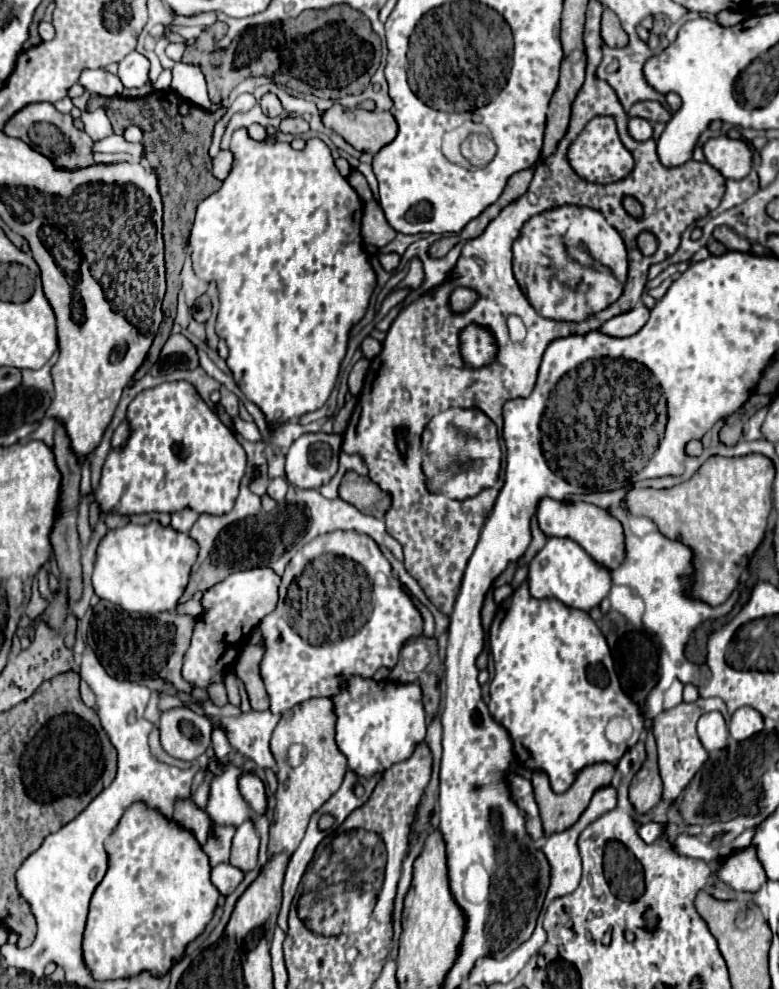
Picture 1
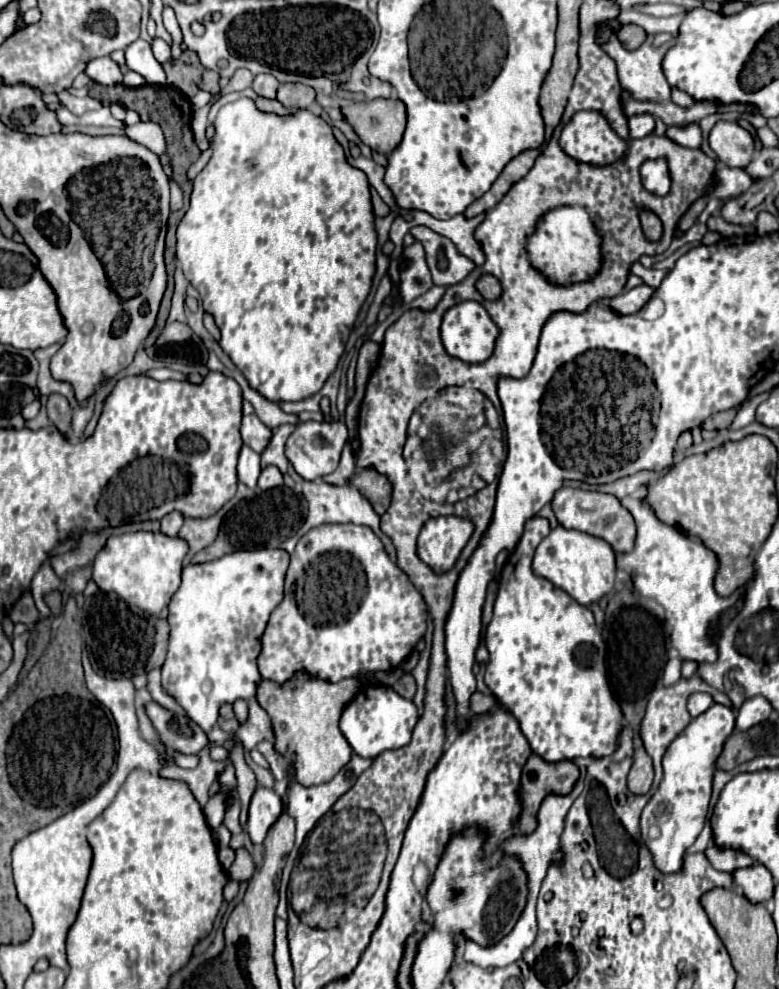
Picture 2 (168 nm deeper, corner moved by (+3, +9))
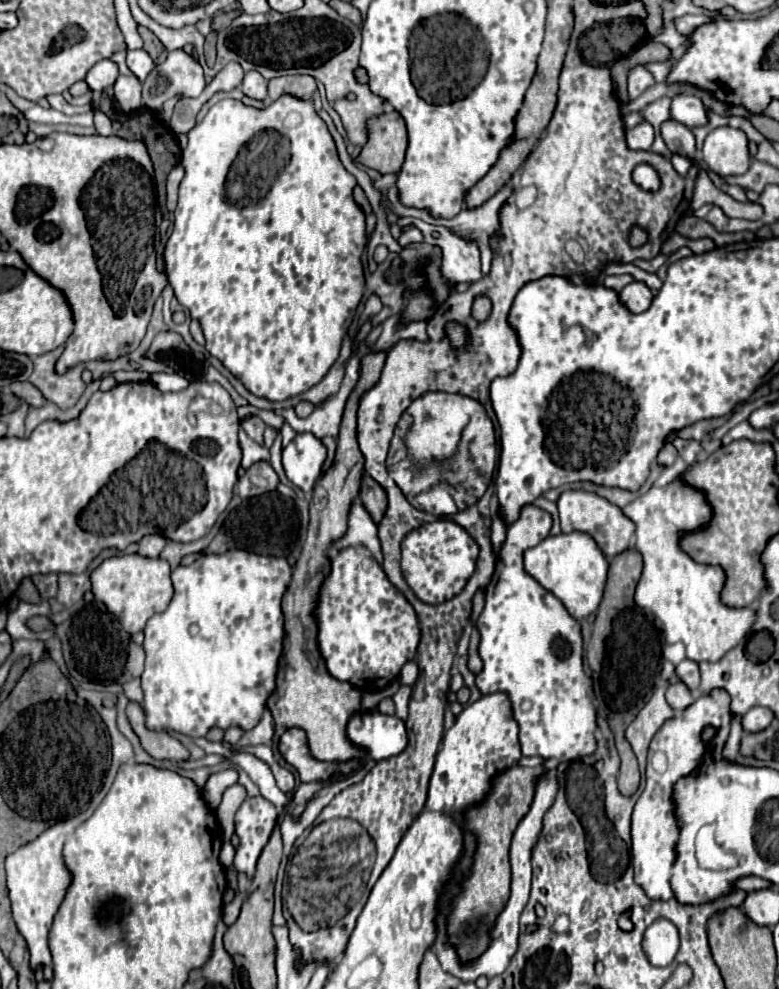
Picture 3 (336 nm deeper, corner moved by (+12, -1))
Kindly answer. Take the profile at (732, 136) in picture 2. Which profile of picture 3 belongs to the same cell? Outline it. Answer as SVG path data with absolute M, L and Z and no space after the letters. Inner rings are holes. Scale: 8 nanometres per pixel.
M730 126L712 130L704 140L702 160L718 176L744 174L750 166L746 134Z

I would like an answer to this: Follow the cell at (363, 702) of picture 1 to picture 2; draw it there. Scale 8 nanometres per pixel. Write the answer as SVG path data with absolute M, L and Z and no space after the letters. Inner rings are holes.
M363 684L355 698L347 704L341 714L339 728L347 738L349 746L355 754L363 758L377 758L385 750L397 750L411 740L411 732L419 720L419 712L415 704L403 696L399 696L389 686L379 684Z

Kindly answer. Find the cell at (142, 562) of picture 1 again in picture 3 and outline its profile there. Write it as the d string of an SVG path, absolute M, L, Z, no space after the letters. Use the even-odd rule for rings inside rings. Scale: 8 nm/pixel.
M138 554L108 558L92 572L90 580L96 600L120 620L128 634L140 632L146 626L146 620L156 612L164 612L172 600L170 564L162 558L144 558Z

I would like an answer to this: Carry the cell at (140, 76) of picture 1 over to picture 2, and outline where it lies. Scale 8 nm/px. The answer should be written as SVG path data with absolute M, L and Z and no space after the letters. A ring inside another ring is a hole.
M139 38L127 46L125 62L127 62L129 70L147 78L149 84L165 84L165 72L163 72L161 64L155 60L155 56L151 52L151 44L147 44L145 40Z

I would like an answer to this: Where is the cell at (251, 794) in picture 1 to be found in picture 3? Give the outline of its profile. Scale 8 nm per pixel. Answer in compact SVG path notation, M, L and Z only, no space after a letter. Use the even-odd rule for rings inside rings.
M262 796L246 798L236 812L236 834L240 836L240 846L232 862L234 872L244 872L248 878L254 876L258 856L266 846L274 826L276 826L276 808L262 800Z

